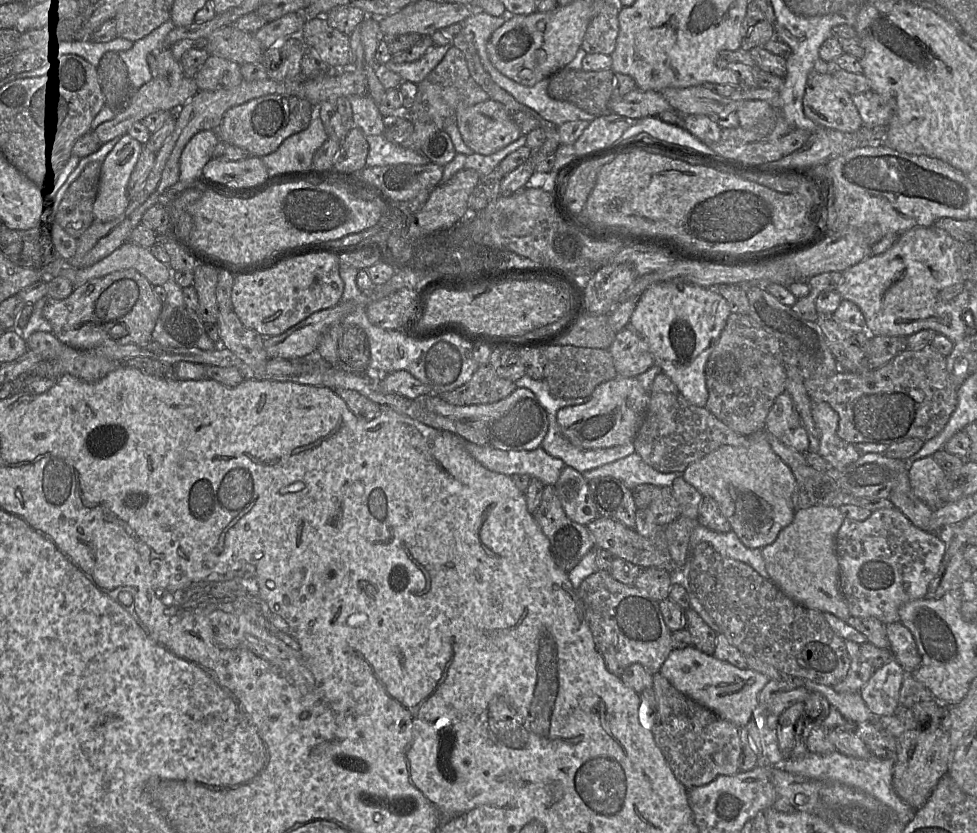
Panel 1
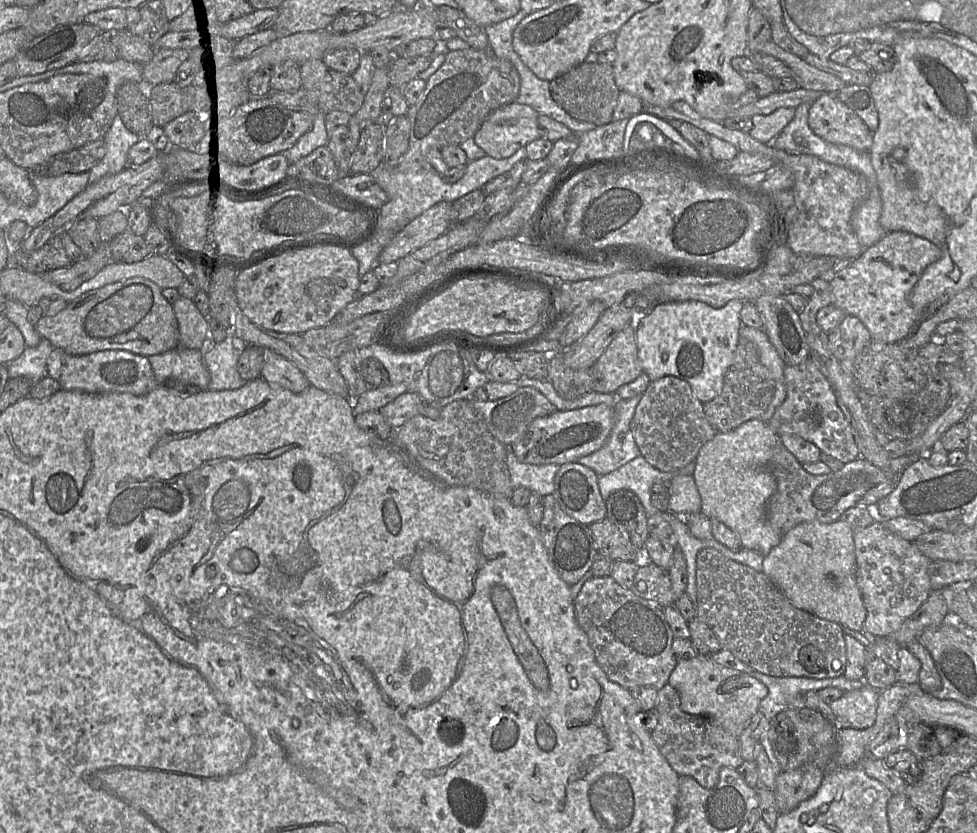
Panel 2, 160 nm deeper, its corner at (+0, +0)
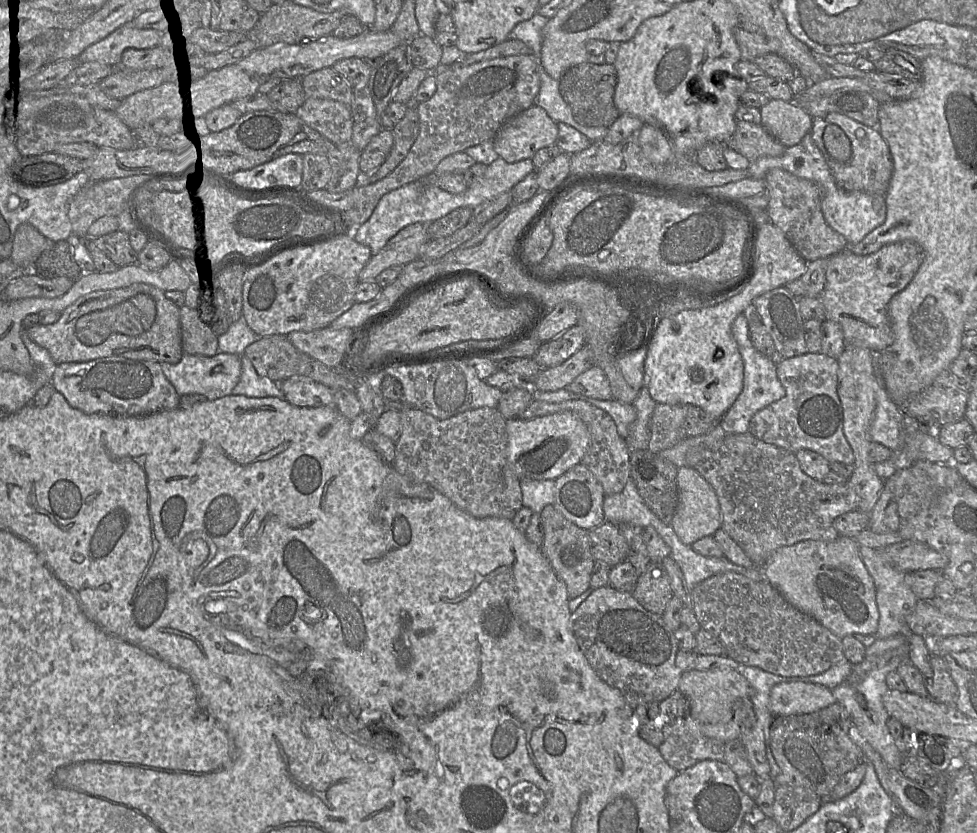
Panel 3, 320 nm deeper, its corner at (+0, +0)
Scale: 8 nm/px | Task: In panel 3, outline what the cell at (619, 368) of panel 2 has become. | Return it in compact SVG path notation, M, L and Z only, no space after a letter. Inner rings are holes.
M596 365L577 376L566 389L602 401L613 399L608 378Z

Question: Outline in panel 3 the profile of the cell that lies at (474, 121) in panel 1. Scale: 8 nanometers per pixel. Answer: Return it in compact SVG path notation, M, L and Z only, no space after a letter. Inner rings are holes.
M533 105L502 125L493 146L507 163L516 163L532 159L538 150L555 145L557 136L557 123L543 108Z

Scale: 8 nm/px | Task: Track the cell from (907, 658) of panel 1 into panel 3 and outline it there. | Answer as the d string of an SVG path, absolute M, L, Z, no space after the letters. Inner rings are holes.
M931 653L929 662L932 668L932 675L929 679L926 679L928 696L938 702L955 705L959 693L943 657L939 654Z

